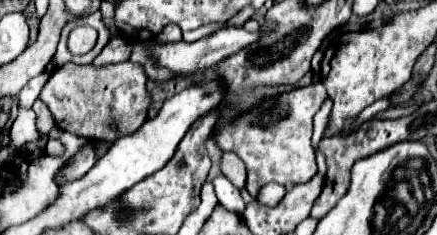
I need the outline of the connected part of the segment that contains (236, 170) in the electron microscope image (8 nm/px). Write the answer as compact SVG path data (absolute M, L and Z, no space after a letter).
M231 152L223 154L221 172L223 172L223 176L227 176L231 180L231 184L235 188L241 190L245 186L245 168L243 168L243 162L237 156L233 156Z

